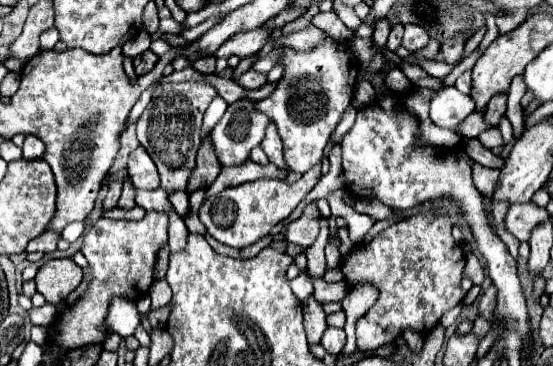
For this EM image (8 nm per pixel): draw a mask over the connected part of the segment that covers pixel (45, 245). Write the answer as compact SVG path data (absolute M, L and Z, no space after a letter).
M42 232L32 242L28 242L26 252L44 252L44 254L50 254L50 252L56 250L56 242L58 242L58 234L56 232Z

